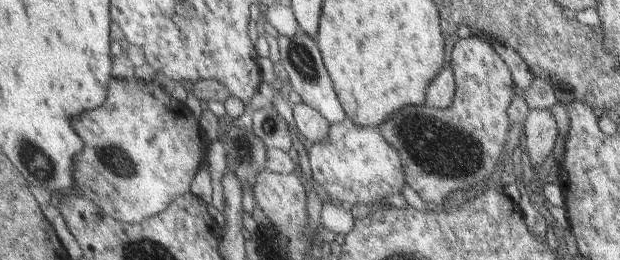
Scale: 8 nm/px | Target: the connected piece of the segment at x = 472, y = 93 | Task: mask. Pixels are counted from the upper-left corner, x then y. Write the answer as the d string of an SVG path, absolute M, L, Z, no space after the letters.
M476 34L461 39L449 55L449 65L454 70L457 83L454 103L447 108L421 106L408 106L397 111L380 128L383 138L399 153L404 162L404 177L408 186L427 204L445 204L445 196L459 188L468 188L482 182L490 184L498 175L501 156L505 152L509 138L509 104L515 96L516 83L511 69L499 54L497 44L492 40L485 41Z

